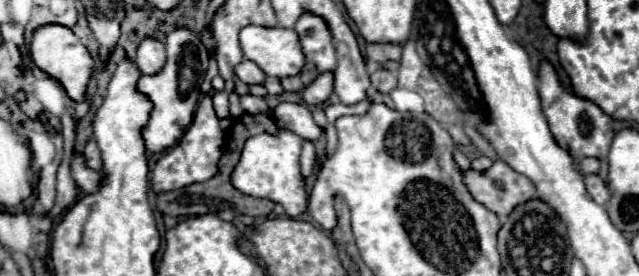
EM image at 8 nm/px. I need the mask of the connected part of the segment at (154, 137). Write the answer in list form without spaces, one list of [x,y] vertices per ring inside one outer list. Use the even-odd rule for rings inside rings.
[[[187,27],[173,29],[167,35],[165,49],[167,49],[165,67],[153,75],[141,75],[137,83],[137,89],[153,101],[151,119],[143,129],[143,139],[149,153],[157,153],[175,145],[177,139],[183,135],[183,131],[189,127],[201,97],[201,83],[205,79],[209,63],[209,51],[201,43],[201,35]]]

